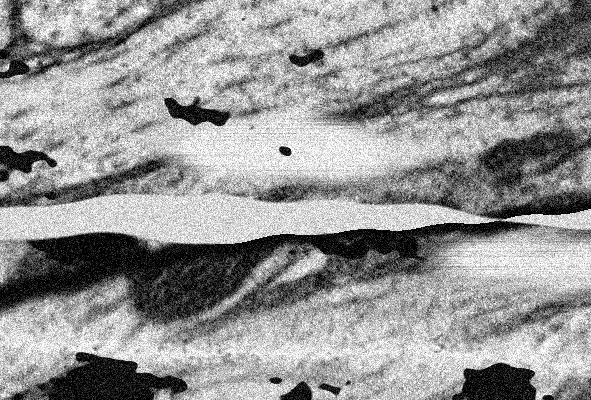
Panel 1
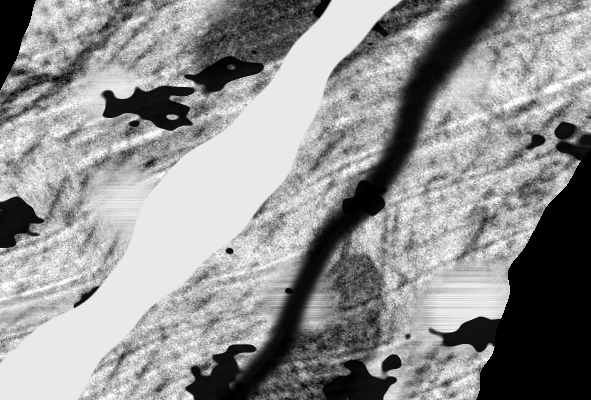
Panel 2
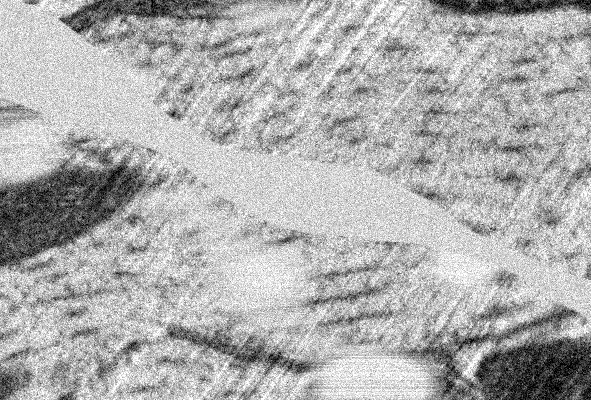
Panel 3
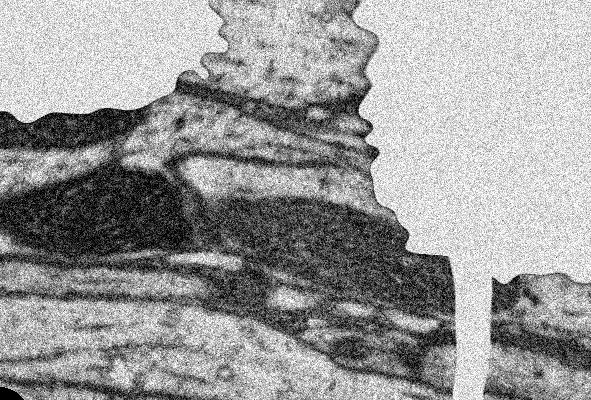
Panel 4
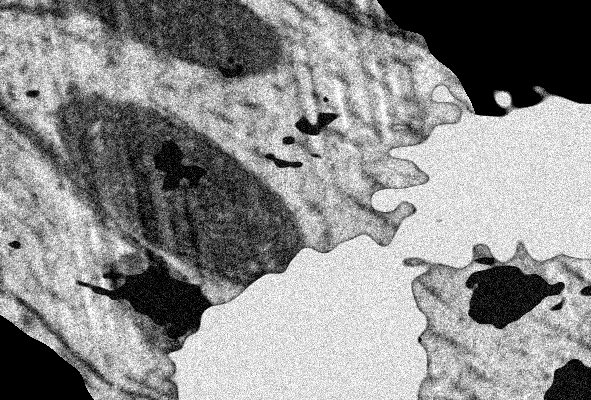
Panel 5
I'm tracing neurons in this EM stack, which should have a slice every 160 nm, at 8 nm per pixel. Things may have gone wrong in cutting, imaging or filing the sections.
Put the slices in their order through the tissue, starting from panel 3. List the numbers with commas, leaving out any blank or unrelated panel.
3, 2, 5, 4, 1

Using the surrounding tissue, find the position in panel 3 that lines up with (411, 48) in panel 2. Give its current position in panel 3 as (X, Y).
(89, 253)

